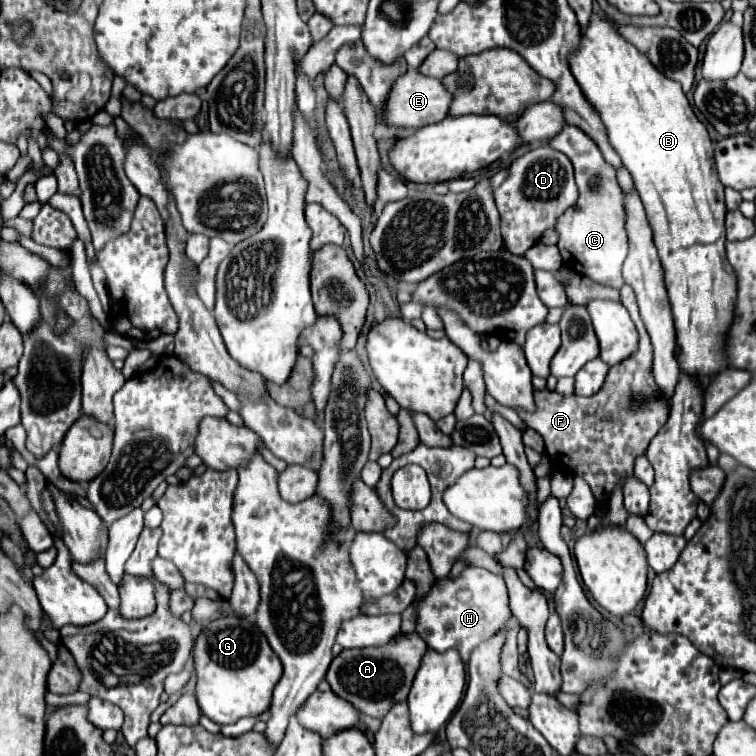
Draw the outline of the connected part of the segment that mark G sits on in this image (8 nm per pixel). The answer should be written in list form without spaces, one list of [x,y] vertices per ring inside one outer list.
[[[220,615],[206,623],[206,629],[194,639],[192,649],[192,663],[194,663],[194,675],[196,675],[196,689],[194,695],[198,699],[198,705],[202,713],[212,719],[218,725],[236,723],[242,717],[258,717],[270,707],[274,685],[278,683],[282,675],[282,665],[276,653],[270,649],[264,633],[250,621],[242,617],[226,617]]]

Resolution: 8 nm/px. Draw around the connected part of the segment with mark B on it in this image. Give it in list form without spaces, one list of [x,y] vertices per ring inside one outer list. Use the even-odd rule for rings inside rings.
[[[604,13],[590,15],[588,25],[582,29],[578,47],[568,55],[568,65],[584,97],[600,115],[608,131],[610,145],[620,155],[624,167],[634,179],[636,191],[642,199],[654,233],[654,245],[664,267],[664,281],[676,327],[678,365],[682,371],[696,375],[704,385],[710,373],[718,373],[728,367],[722,349],[736,301],[736,275],[724,255],[724,185],[716,175],[708,129],[694,115],[682,87],[658,71],[654,65],[650,65],[650,59],[620,35],[616,23],[610,21]]]

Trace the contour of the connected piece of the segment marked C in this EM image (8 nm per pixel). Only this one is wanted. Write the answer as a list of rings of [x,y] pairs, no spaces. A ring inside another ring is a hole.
[[[566,125],[554,139],[550,139],[550,147],[562,151],[572,161],[576,169],[576,185],[580,191],[576,205],[570,207],[556,223],[556,229],[560,233],[558,249],[564,265],[600,285],[620,289],[624,285],[622,263],[628,255],[628,233],[624,191],[616,181],[616,171],[610,163],[604,161],[596,143],[578,127]]]

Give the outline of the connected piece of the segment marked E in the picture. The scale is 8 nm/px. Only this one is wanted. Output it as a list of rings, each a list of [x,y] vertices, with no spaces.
[[[408,69],[406,75],[402,75],[396,83],[394,89],[390,91],[388,103],[386,103],[386,117],[382,119],[384,125],[398,125],[398,127],[426,127],[430,123],[438,123],[450,115],[450,105],[454,101],[454,95],[442,85],[442,79],[426,77],[418,73],[416,69]]]

